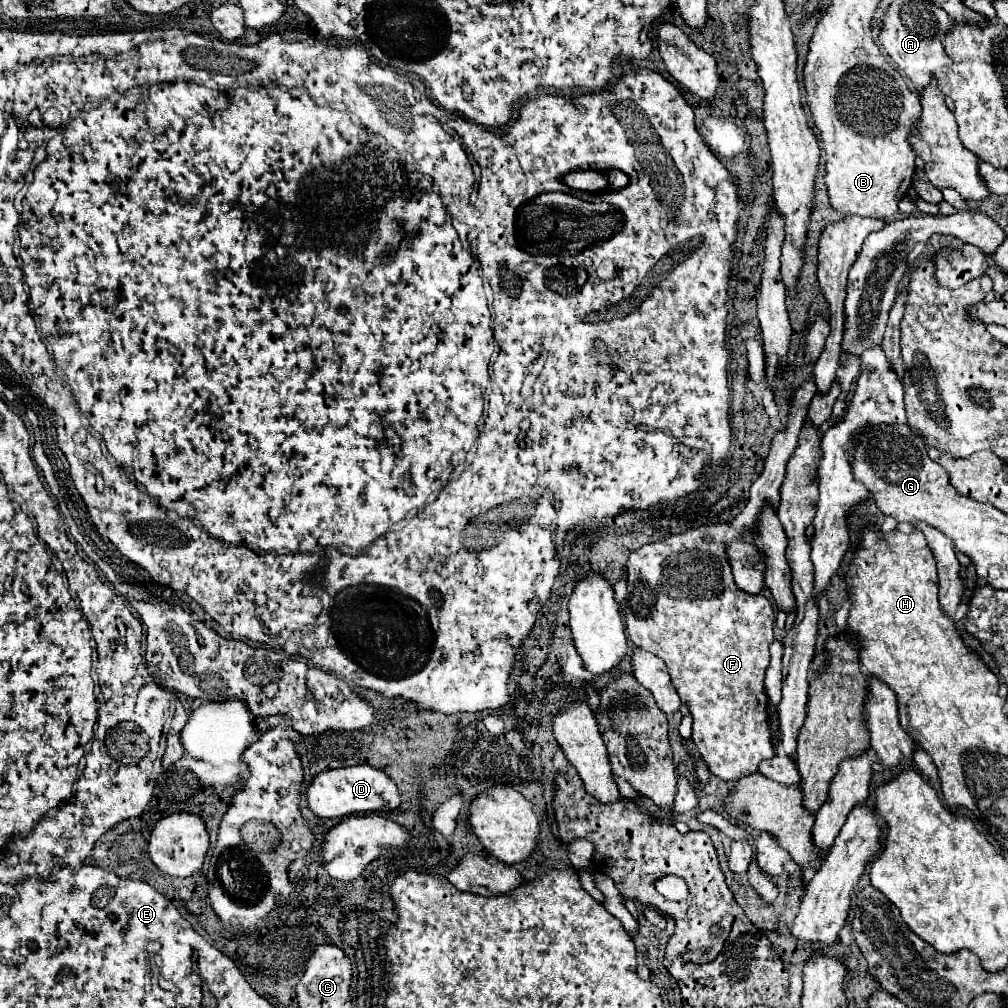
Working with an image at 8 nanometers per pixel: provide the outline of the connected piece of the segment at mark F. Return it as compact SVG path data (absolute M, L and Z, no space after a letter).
M810 376L796 390L788 414L788 426L782 432L776 432L770 454L764 464L764 472L758 476L758 480L754 480L746 508L732 522L708 524L662 538L632 552L628 560L628 600L624 604L626 632L638 648L652 652L654 656L662 658L668 666L670 678L680 694L680 700L688 704L690 714L694 718L692 740L698 752L702 754L702 760L706 762L708 770L720 780L736 782L740 780L740 776L756 772L762 760L768 760L776 754L770 740L768 698L762 684L764 670L770 664L768 646L774 640L774 610L770 600L762 594L748 594L736 586L732 568L728 564L726 544L732 540L742 540L746 534L756 534L756 512L760 512L760 504L764 504L764 500L772 500L772 504L778 504L780 484L786 474L786 462L798 444L798 432L804 424L808 404L814 394L816 384L812 384Z

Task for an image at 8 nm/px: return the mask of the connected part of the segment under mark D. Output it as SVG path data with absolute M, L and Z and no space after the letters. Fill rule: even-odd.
M350 766L320 772L308 786L308 806L320 818L342 818L354 814L396 810L400 804L400 790L396 782L382 770L370 766Z

